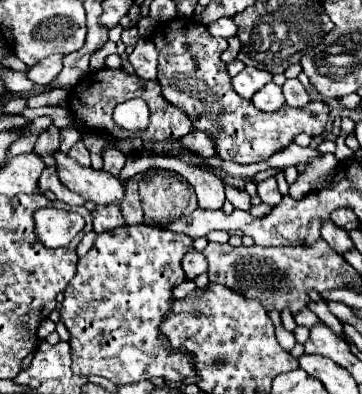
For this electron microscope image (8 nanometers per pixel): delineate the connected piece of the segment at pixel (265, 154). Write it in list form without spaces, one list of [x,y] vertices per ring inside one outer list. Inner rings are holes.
[[[173,18],[169,22],[161,22],[149,38],[153,40],[153,44],[159,50],[157,80],[161,84],[161,92],[163,92],[165,100],[171,100],[171,104],[181,108],[193,120],[193,126],[197,130],[205,130],[207,134],[211,134],[215,148],[217,148],[217,156],[221,160],[229,160],[229,162],[237,162],[237,164],[265,162],[275,152],[285,150],[295,140],[297,134],[305,132],[309,136],[321,136],[325,132],[325,126],[329,120],[329,106],[325,102],[309,102],[303,108],[291,108],[291,106],[283,104],[275,112],[261,112],[253,106],[251,100],[237,96],[237,92],[233,92],[233,88],[231,88],[231,76],[227,74],[227,68],[219,58],[221,52],[227,48],[227,40],[211,36],[207,26],[203,26],[201,22],[197,22],[193,18]]]

